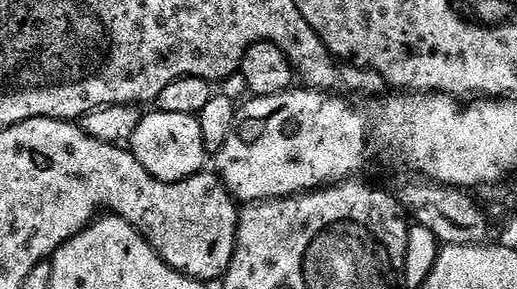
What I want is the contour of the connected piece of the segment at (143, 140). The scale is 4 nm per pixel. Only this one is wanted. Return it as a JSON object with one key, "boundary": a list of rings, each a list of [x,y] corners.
{"boundary":[[[152,109],[141,118],[138,129],[130,141],[133,157],[154,177],[163,183],[177,183],[205,170],[204,162],[209,162],[210,152],[202,141],[202,125],[199,118],[186,113],[162,113]]]}

